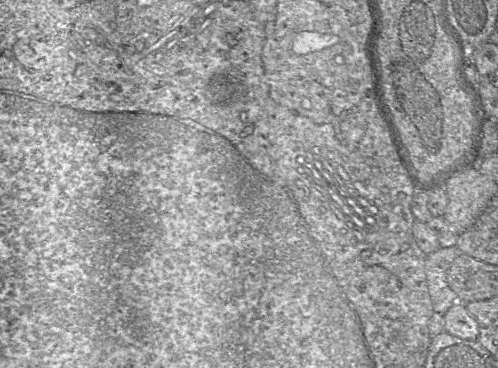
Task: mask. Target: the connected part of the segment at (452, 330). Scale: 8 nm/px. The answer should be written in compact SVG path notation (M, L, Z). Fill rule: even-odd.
M454 304L441 316L444 335L466 342L477 342L478 327L463 304Z

